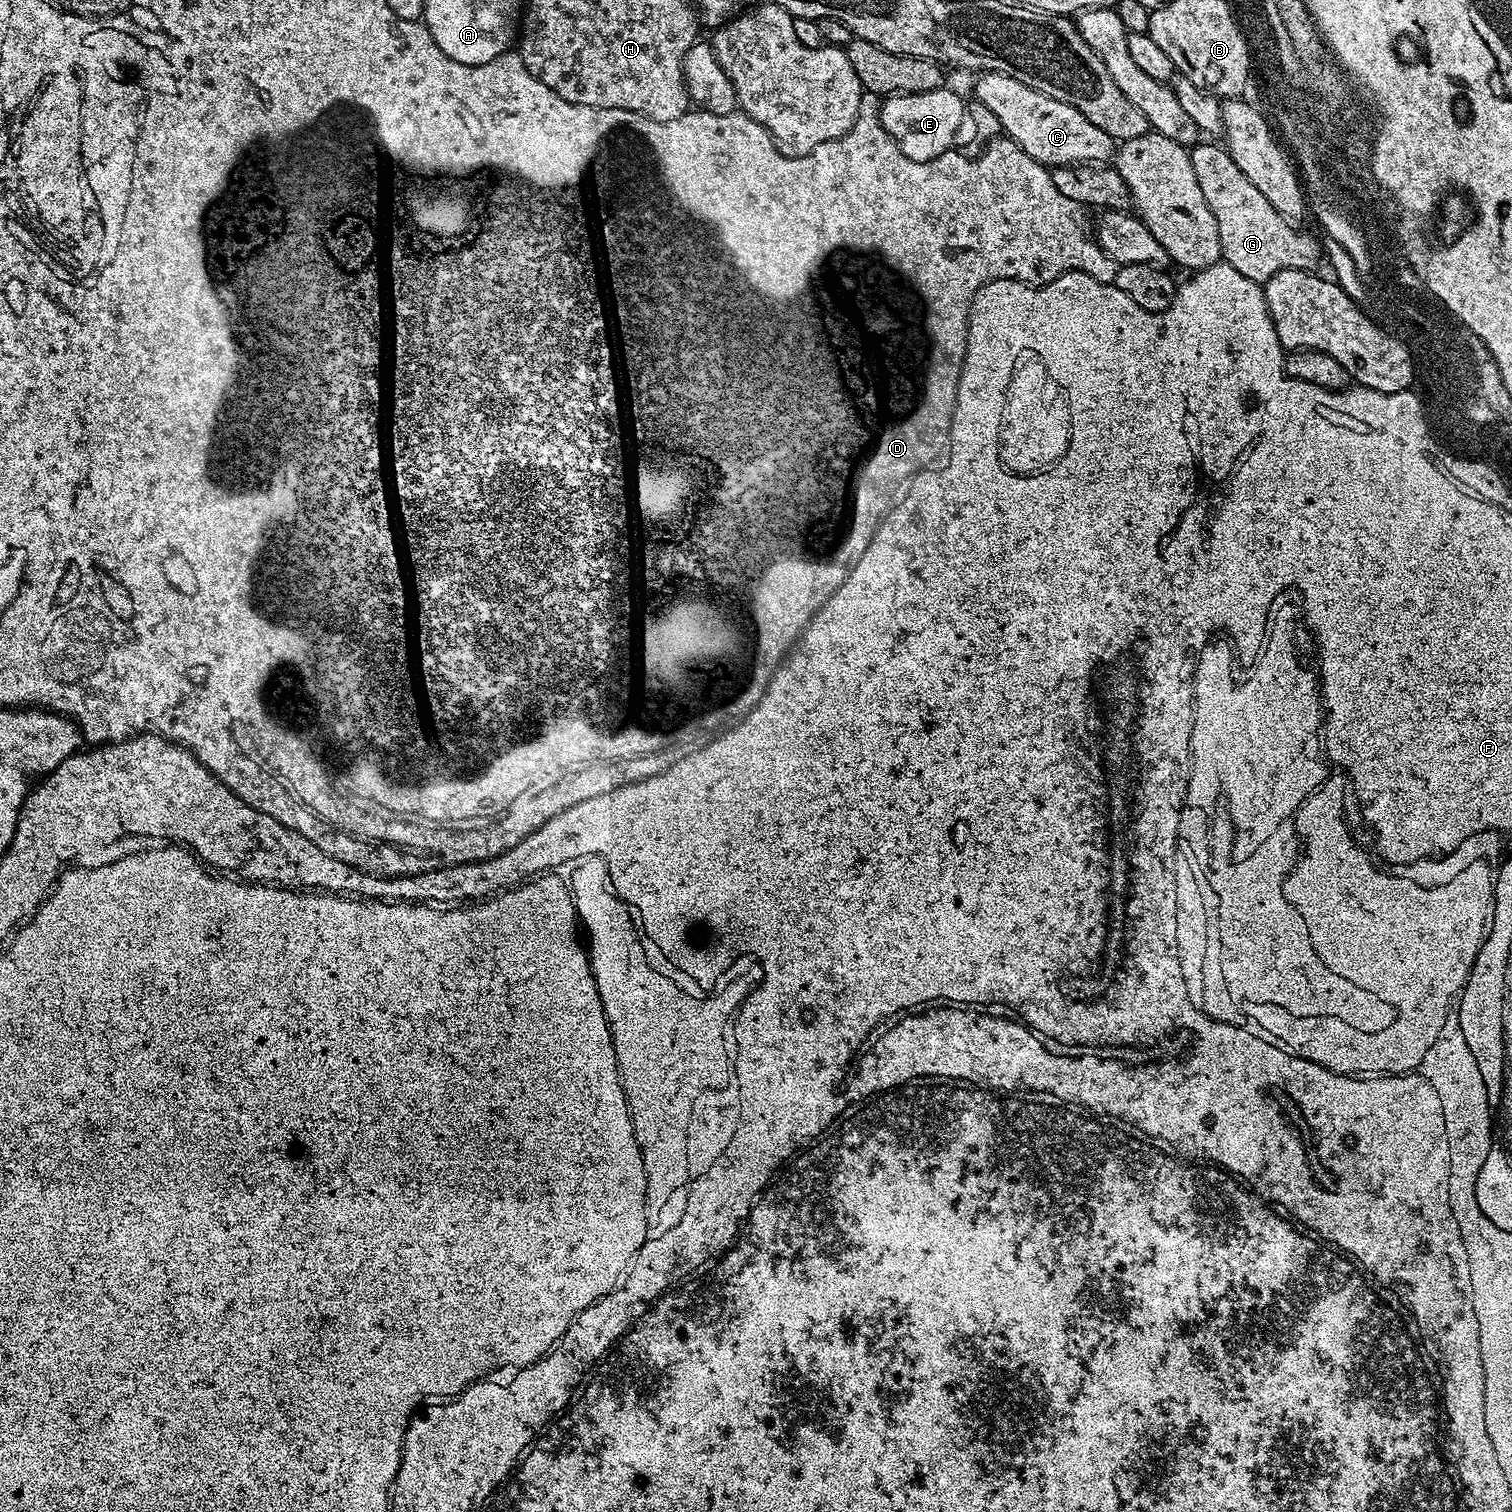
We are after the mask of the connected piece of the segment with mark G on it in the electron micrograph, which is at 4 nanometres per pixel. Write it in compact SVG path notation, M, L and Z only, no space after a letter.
M1200 142L1191 149L1194 175L1198 178L1198 187L1202 190L1202 198L1206 198L1206 206L1210 206L1210 214L1214 214L1214 222L1218 222L1219 238L1222 242L1223 263L1234 266L1238 274L1246 274L1246 278L1263 282L1278 270L1287 268L1315 269L1316 263L1322 260L1322 244L1308 232L1299 232L1291 219L1284 217L1266 200L1265 195L1254 186L1246 174L1235 165L1234 158L1227 147L1220 148L1216 142Z

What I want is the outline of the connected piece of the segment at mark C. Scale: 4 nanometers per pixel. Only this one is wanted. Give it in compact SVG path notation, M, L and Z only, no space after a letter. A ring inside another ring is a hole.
M993 72L983 73L976 84L975 99L982 102L994 115L998 117L998 122L1003 135L1009 140L1013 140L1019 148L1026 150L1030 158L1034 158L1040 164L1049 169L1061 168L1067 164L1100 164L1108 162L1114 156L1114 142L1106 130L1098 130L1086 114L1078 114L1074 106L1066 106L1066 102L1058 102L1058 98L1050 98L1030 86L1026 82L1018 82L1018 78L1010 78L1006 74L994 74Z

